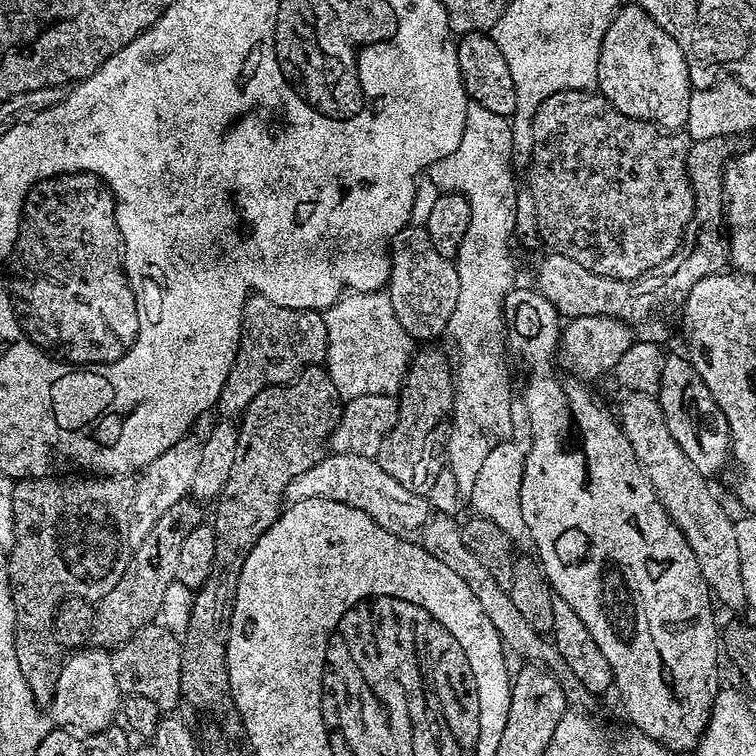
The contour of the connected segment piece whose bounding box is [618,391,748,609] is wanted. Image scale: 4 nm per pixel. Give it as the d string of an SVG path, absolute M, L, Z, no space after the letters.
M625 391L623 395L620 416L618 412L620 429L626 434L626 442L630 442L630 450L652 484L656 497L664 503L668 517L676 523L678 530L682 530L690 550L694 550L694 558L698 558L698 570L702 570L702 578L708 583L709 593L728 608L743 609L748 599L742 586L742 568L733 517L728 517L727 510L712 493L708 485L711 484L709 477L698 474L698 470L694 470L694 462L690 462L690 458L682 454L682 446L674 442L674 434L670 434L670 426L666 426L659 399L647 392Z

